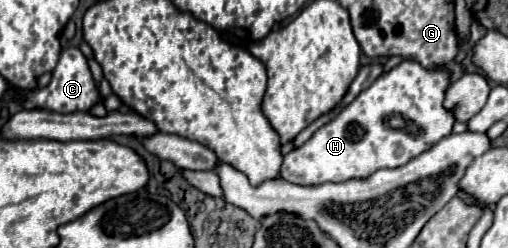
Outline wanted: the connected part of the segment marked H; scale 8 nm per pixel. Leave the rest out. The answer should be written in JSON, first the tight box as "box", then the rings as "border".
{"box":[281,60,457,186],"border":[[[403,60],[399,66],[383,72],[303,146],[293,148],[283,160],[281,178],[299,182],[299,186],[321,186],[327,182],[347,182],[347,178],[369,178],[375,170],[407,164],[451,134],[457,122],[455,112],[443,106],[449,84],[449,70],[429,70],[415,60]]]}

